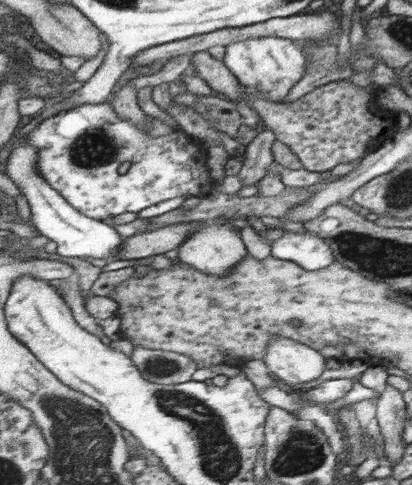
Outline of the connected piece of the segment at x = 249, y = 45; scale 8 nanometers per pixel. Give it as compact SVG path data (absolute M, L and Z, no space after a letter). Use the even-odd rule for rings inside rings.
M277 36L245 38L227 44L224 64L235 74L241 86L253 86L259 92L268 93L272 102L284 101L290 89L305 74L307 57L298 41Z

